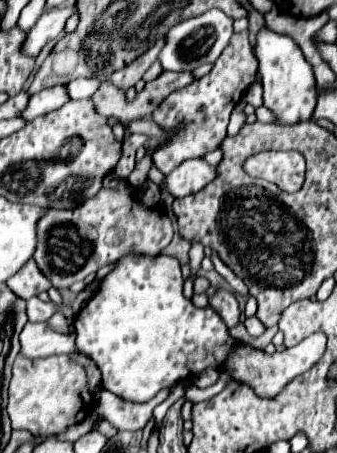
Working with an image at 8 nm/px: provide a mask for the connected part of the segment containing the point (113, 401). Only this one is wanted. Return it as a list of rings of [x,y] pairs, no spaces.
[[[100,388],[95,394],[94,410],[110,424],[114,424],[118,430],[142,430],[146,422],[152,418],[152,410],[160,402],[164,402],[168,394],[170,394],[168,390],[162,390],[160,394],[156,394],[156,398],[152,398],[152,402],[134,404],[134,402],[124,402],[122,398],[116,398],[116,394]]]

